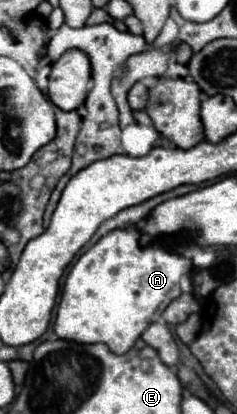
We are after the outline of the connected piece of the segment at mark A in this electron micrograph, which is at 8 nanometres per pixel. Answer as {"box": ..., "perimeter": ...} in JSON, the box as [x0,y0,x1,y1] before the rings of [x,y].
{"box":[54,226,192,354],"perimeter":[[[132,226],[130,230],[114,230],[106,234],[98,244],[94,244],[88,252],[84,252],[75,261],[70,274],[66,276],[62,298],[56,312],[54,332],[62,340],[78,342],[78,344],[106,344],[114,354],[126,354],[140,334],[150,326],[154,320],[160,320],[164,308],[178,298],[180,292],[180,278],[190,274],[192,262],[176,252],[172,252],[172,240],[160,240],[146,248],[138,246],[138,228]]]}

